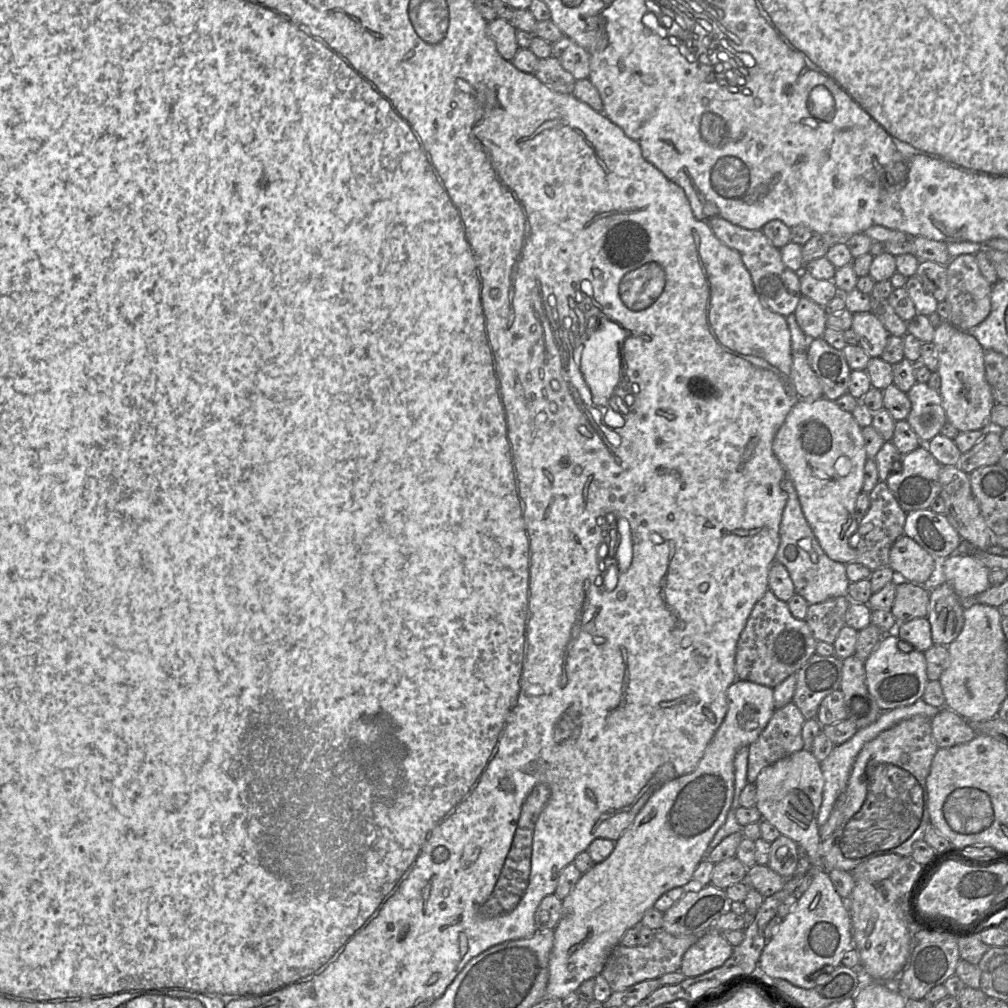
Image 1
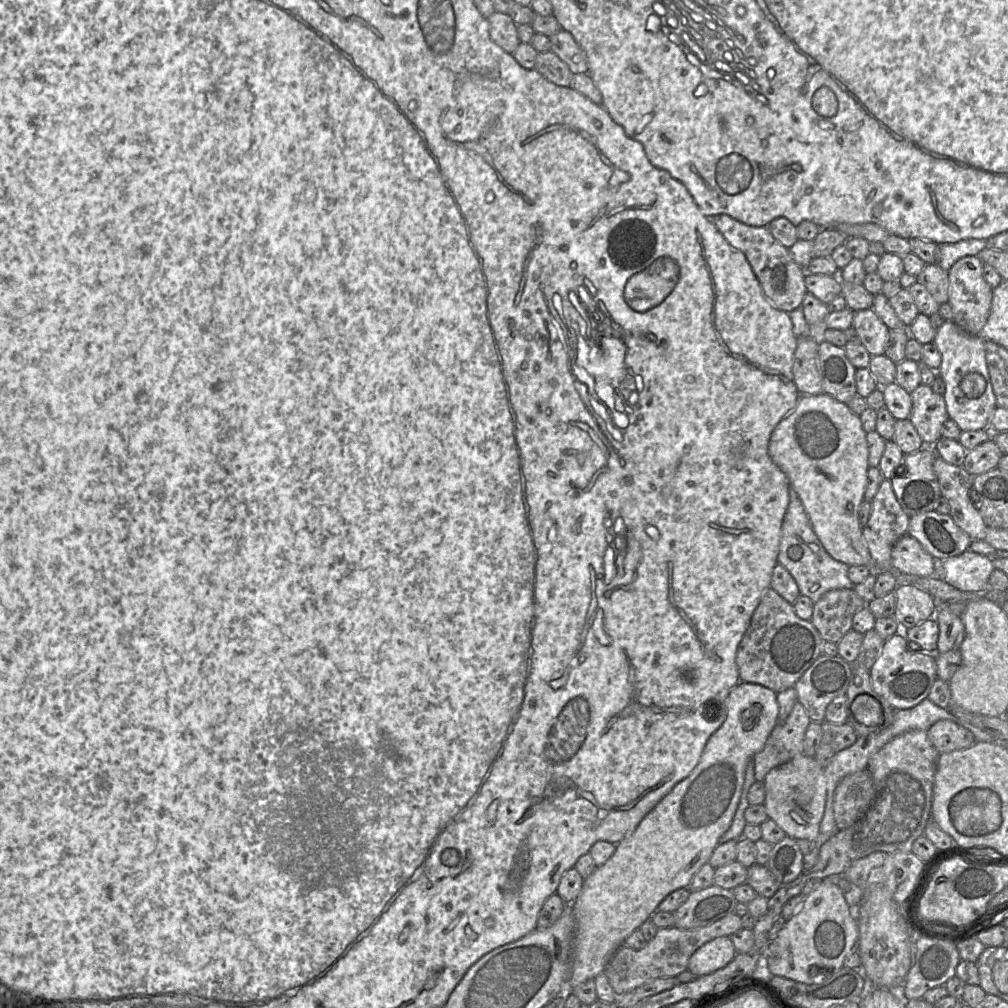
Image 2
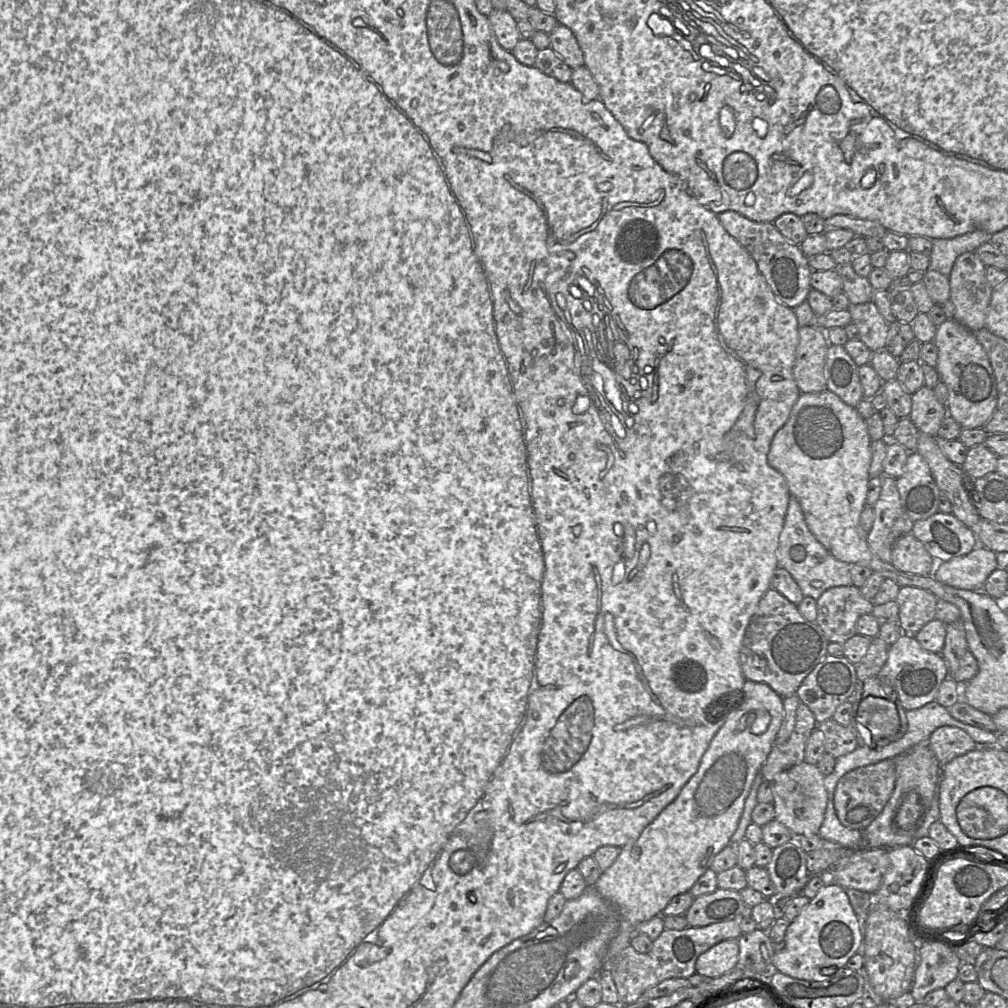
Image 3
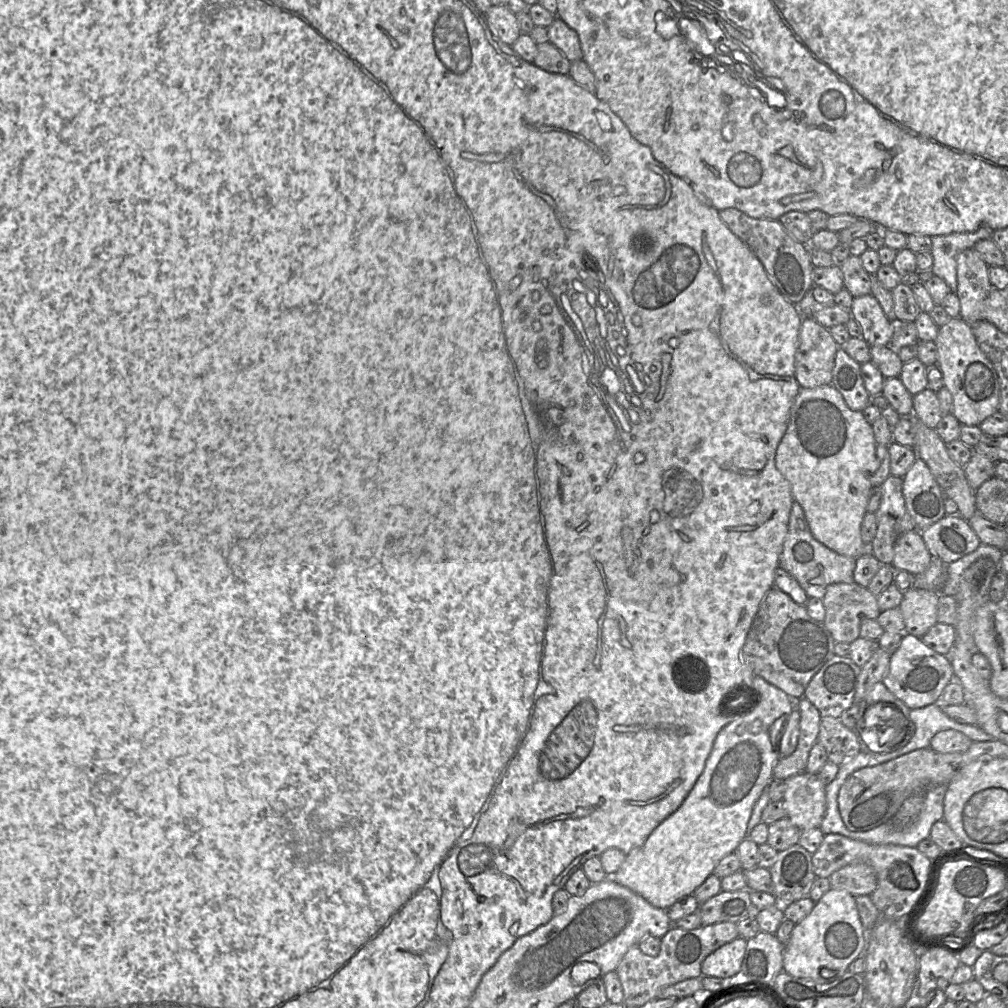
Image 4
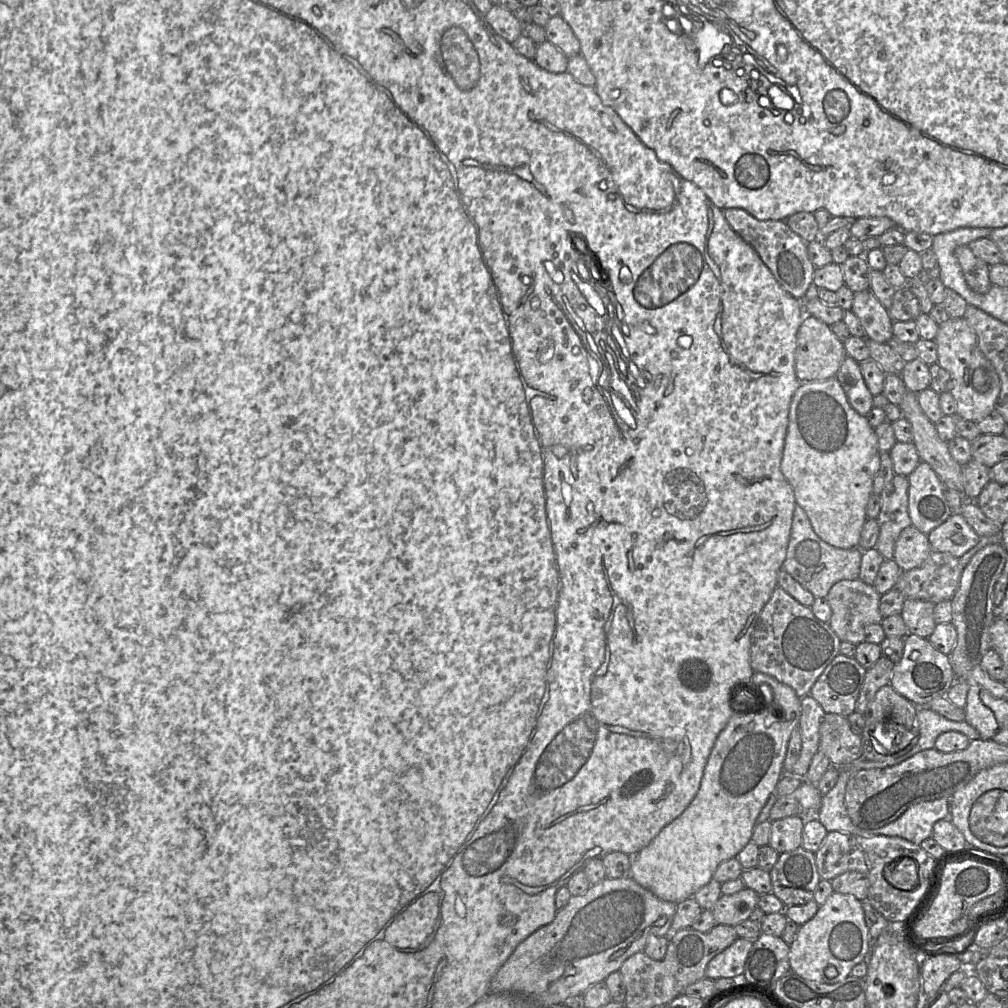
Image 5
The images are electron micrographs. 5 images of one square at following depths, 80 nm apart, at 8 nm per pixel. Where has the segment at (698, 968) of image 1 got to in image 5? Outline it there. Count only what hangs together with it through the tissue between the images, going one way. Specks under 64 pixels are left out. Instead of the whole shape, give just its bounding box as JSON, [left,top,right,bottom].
[706,938,753,980]

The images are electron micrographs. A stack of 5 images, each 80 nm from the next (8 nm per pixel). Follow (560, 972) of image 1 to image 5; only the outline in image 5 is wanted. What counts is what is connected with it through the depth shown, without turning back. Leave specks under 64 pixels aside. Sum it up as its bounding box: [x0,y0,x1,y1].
[629,672,801,904]

